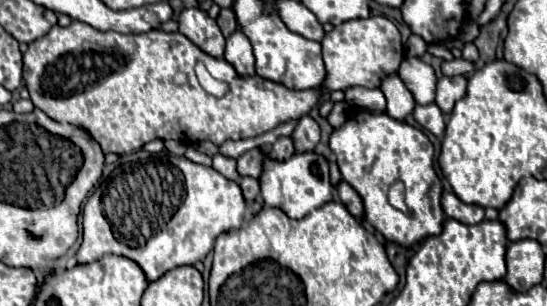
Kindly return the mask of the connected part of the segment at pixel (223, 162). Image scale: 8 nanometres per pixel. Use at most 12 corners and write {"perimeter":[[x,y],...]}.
{"perimeter":[[216,154],[214,166],[222,176],[234,182],[240,180],[236,160]]}

